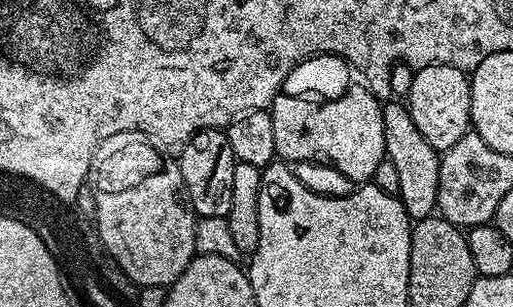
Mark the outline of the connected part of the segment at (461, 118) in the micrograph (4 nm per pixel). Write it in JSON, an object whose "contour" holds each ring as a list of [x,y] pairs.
{"contour":[[[429,65],[417,70],[410,81],[410,101],[408,108],[412,115],[412,123],[420,130],[420,135],[432,143],[432,147],[445,151],[456,143],[465,133],[471,132],[470,108],[470,78],[467,70],[457,69],[451,65]]]}

